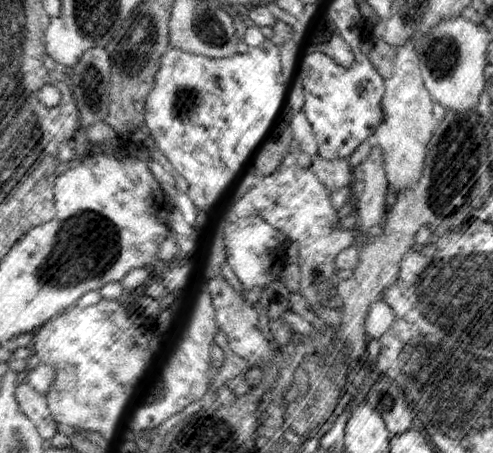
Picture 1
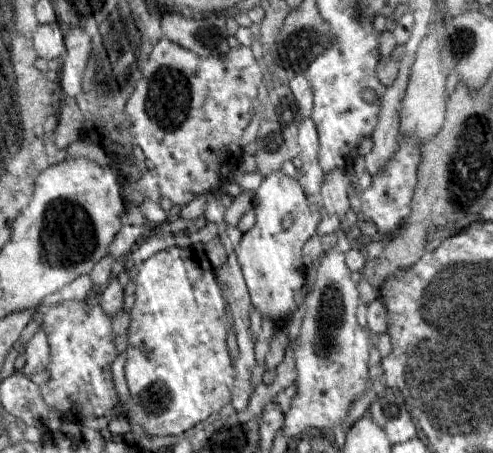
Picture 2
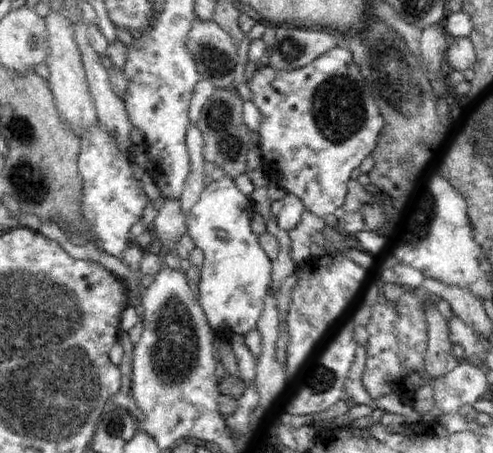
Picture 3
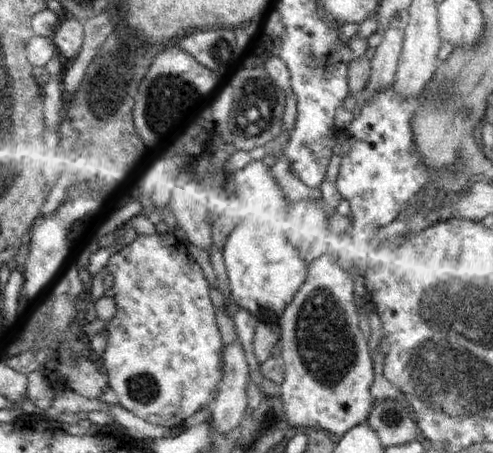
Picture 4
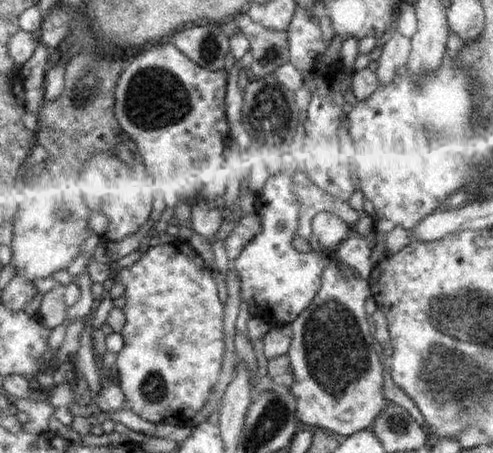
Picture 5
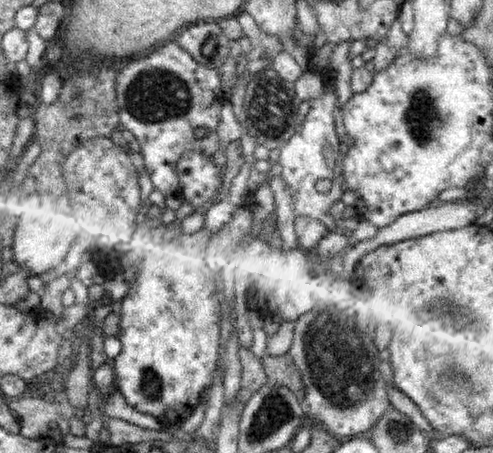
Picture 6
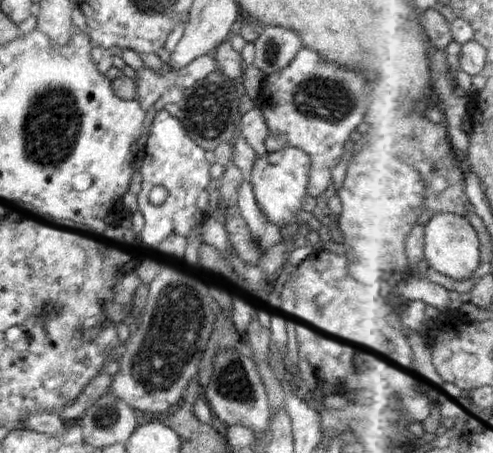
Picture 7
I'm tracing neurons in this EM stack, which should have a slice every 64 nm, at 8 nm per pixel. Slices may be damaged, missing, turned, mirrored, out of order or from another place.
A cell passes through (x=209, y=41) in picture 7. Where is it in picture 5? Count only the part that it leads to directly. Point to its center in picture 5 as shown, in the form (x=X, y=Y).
(x=277, y=15)

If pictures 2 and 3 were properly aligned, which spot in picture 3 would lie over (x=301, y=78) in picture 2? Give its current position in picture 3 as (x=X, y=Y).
(x=200, y=85)

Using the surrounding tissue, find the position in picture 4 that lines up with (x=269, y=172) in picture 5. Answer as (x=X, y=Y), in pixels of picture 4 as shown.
(x=239, y=164)

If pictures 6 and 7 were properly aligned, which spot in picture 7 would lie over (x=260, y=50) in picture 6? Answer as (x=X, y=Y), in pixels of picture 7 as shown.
(x=221, y=54)

